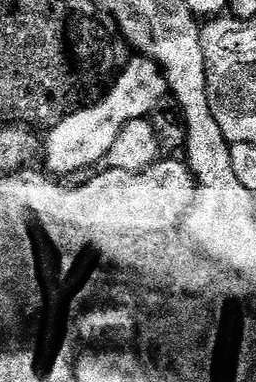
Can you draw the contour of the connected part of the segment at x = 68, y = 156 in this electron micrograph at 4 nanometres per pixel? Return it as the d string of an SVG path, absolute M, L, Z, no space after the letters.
M134 57L129 63L130 60L119 70L114 82L101 98L85 107L79 107L45 132L44 167L51 176L67 177L78 169L101 164L108 149L112 149L116 142L116 137L120 137L120 129L132 121L147 118L150 111L156 109L156 101L168 94L166 76L158 64L145 57Z

